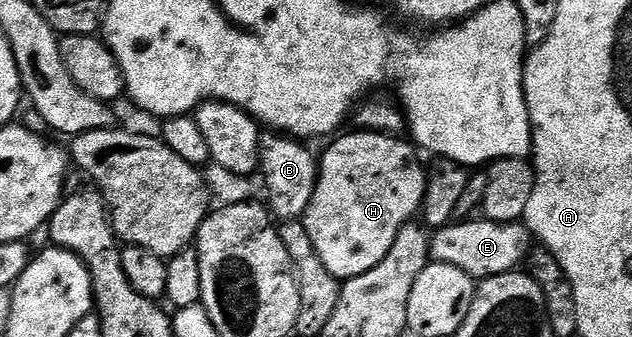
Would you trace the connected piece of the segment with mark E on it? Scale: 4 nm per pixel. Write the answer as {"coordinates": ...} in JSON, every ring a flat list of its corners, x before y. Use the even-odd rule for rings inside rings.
{"coordinates":[[484,217,451,221,446,227,436,228,429,241,429,257,432,262,455,265,455,269,463,269,463,273,475,281,518,270,526,262,530,250,531,236,524,222,500,223]]}

